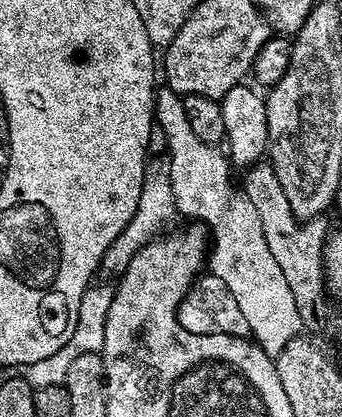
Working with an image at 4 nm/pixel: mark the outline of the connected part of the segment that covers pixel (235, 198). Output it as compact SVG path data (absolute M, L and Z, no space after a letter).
M162 87L155 96L155 124L165 135L167 155L170 160L171 190L174 194L176 211L182 216L190 216L190 221L200 222L207 229L211 237L211 247L207 252L207 268L210 273L219 278L231 290L235 303L243 318L247 318L249 336L271 358L276 358L283 346L291 341L293 336L302 331L303 321L299 309L295 306L295 298L287 286L287 278L283 278L283 270L279 270L279 262L267 250L267 238L263 238L263 225L259 222L259 213L255 206L245 197L244 191L233 189L233 182L229 178L231 160L228 155L221 153L218 145L208 144L195 138L195 130L191 130L191 122L187 122L187 110L184 99L169 87Z

